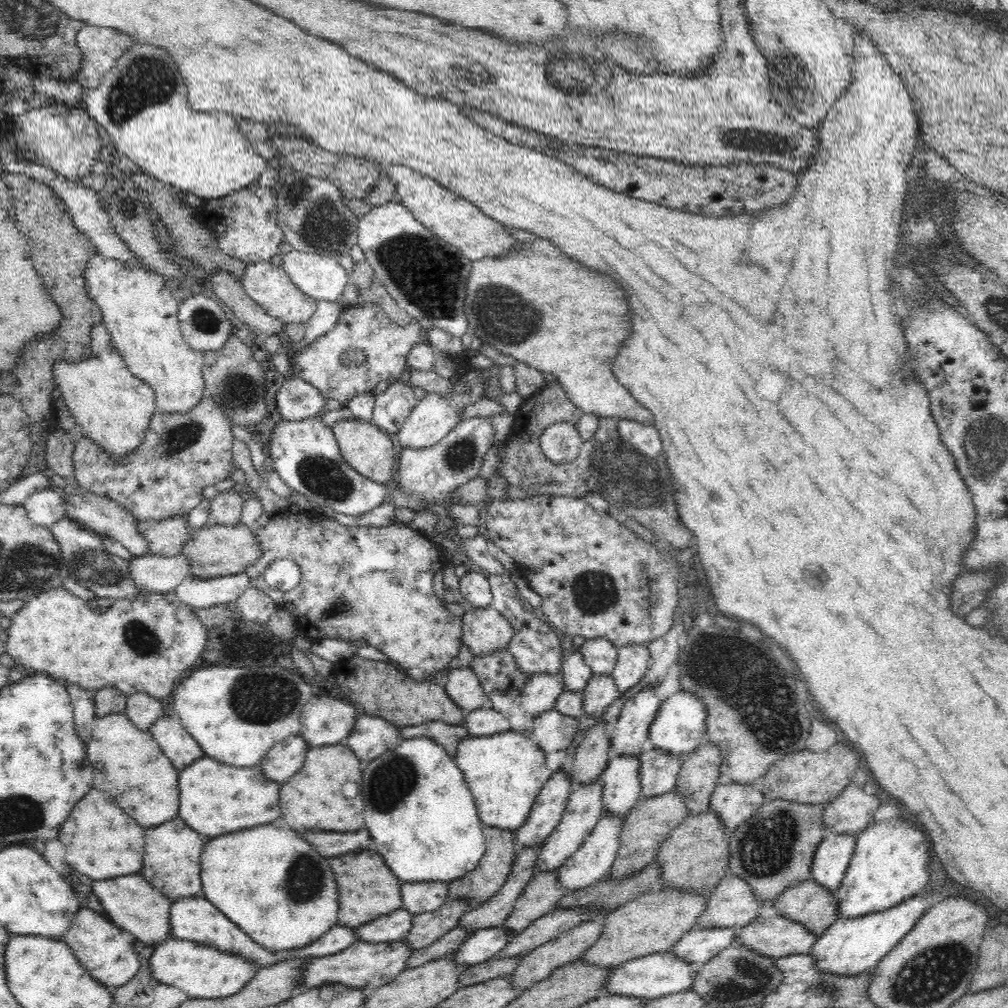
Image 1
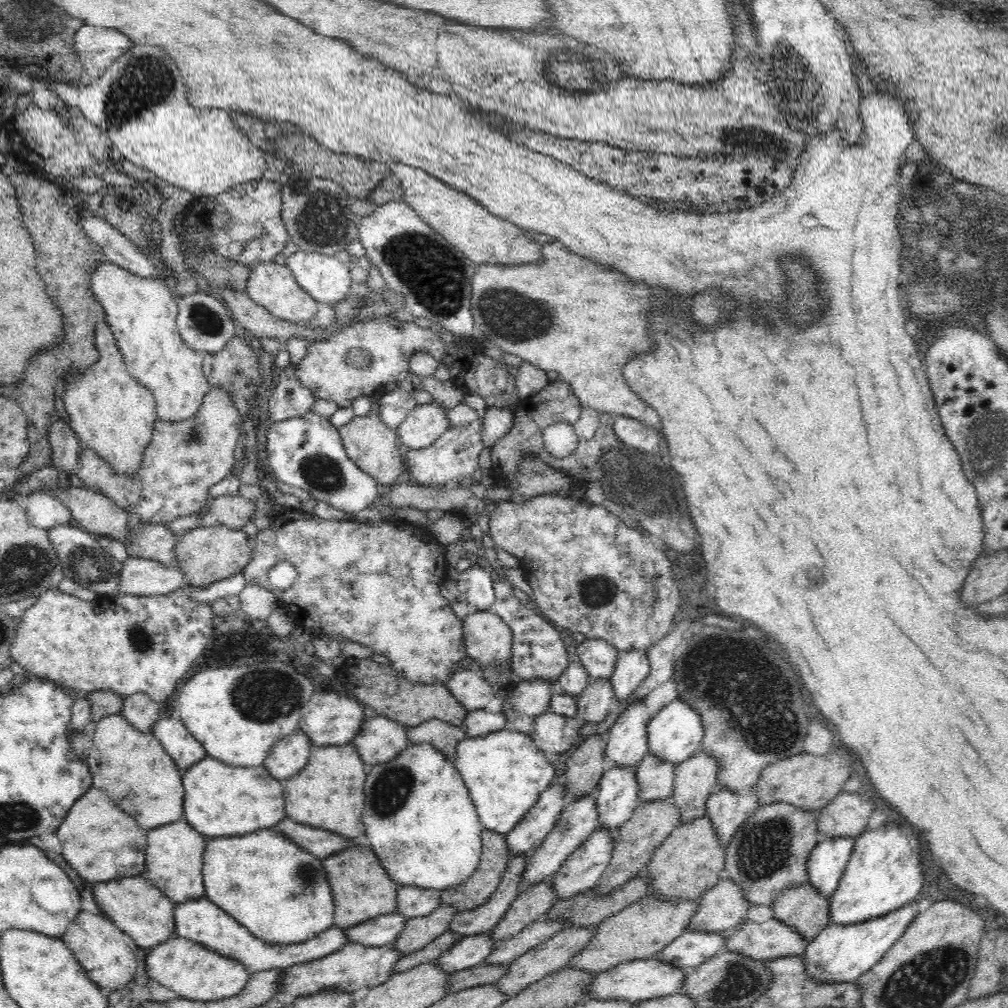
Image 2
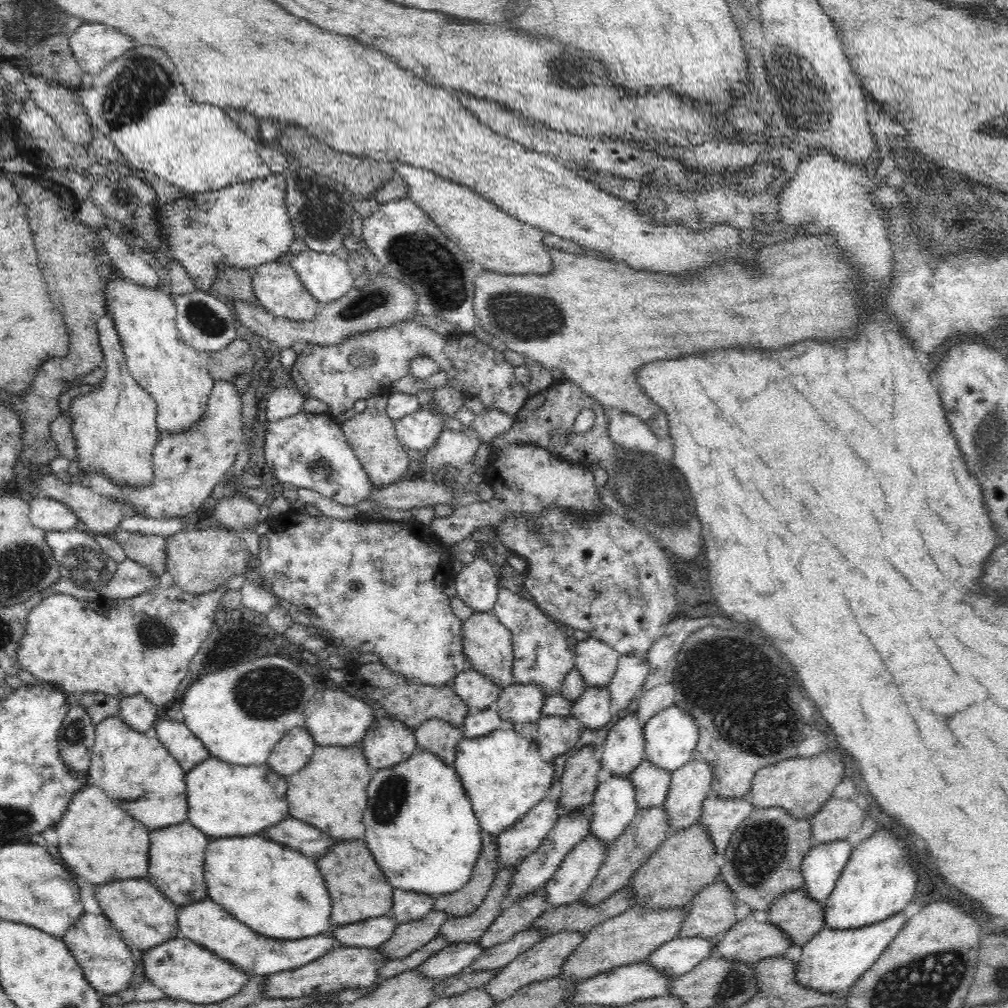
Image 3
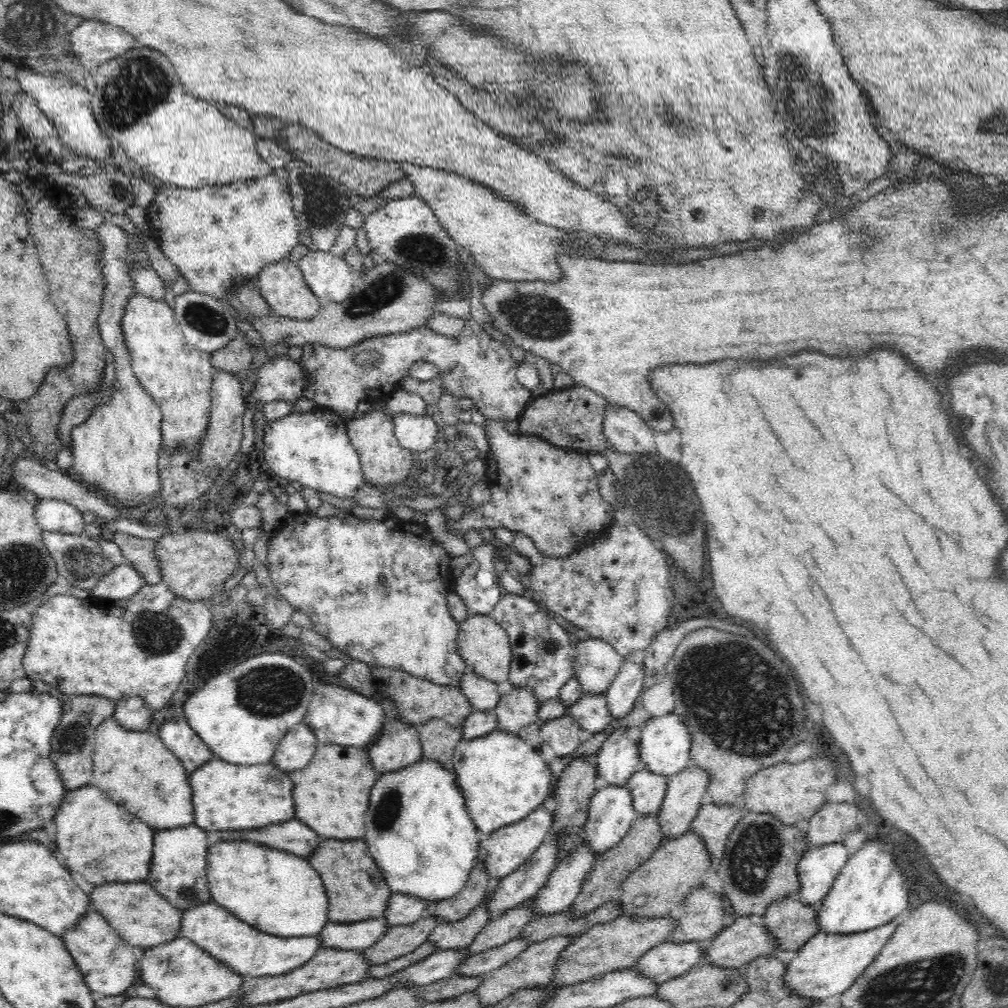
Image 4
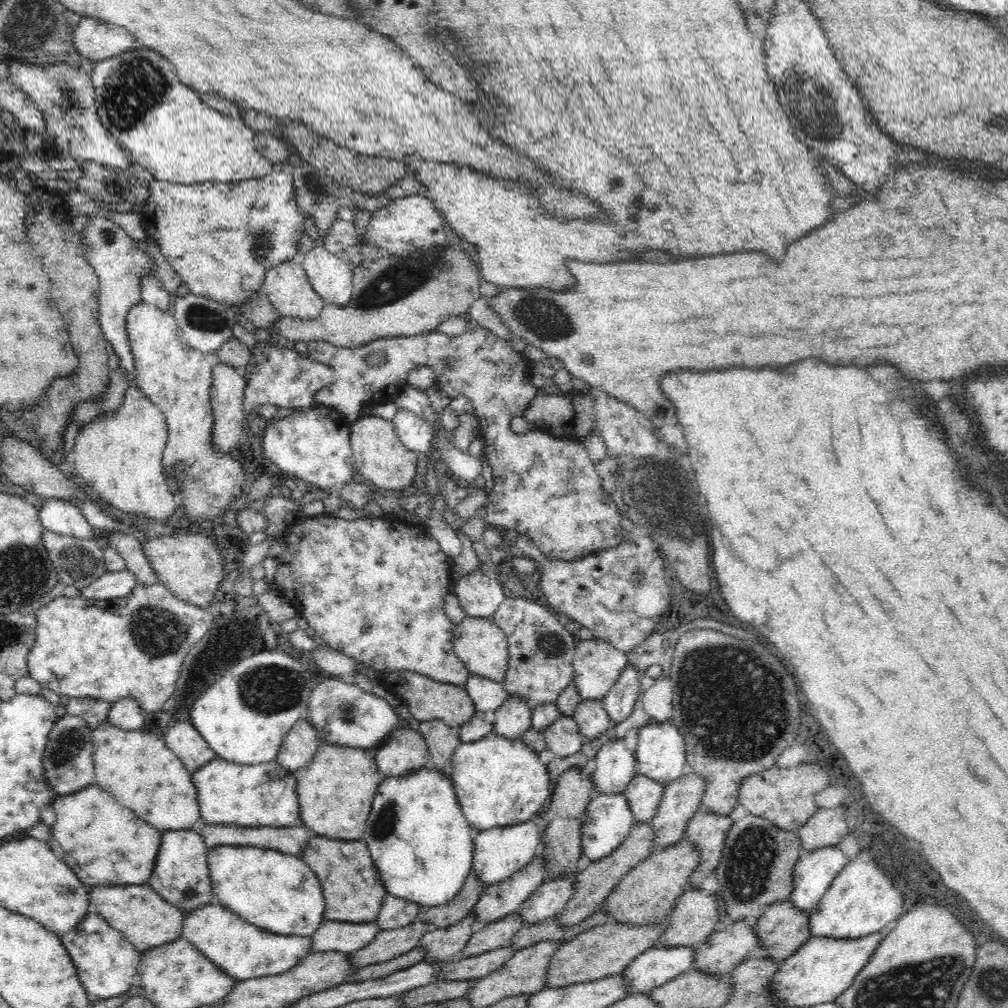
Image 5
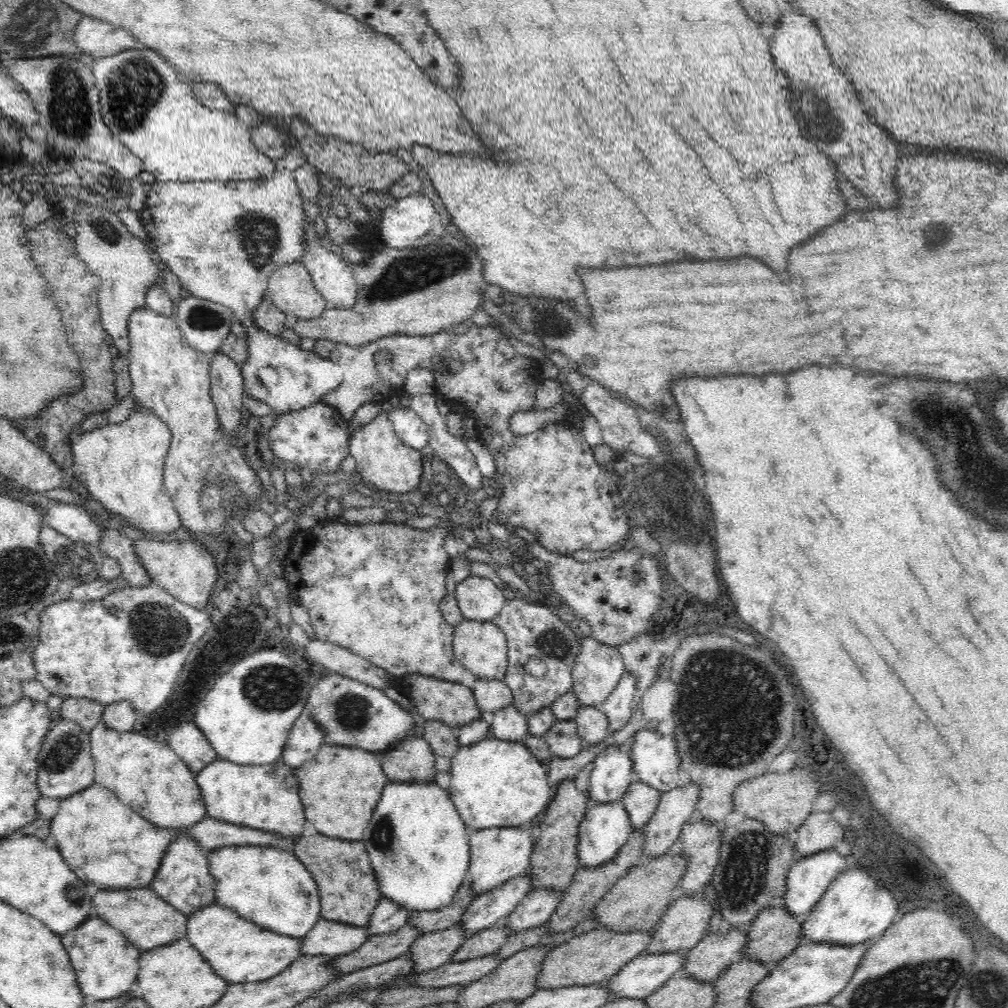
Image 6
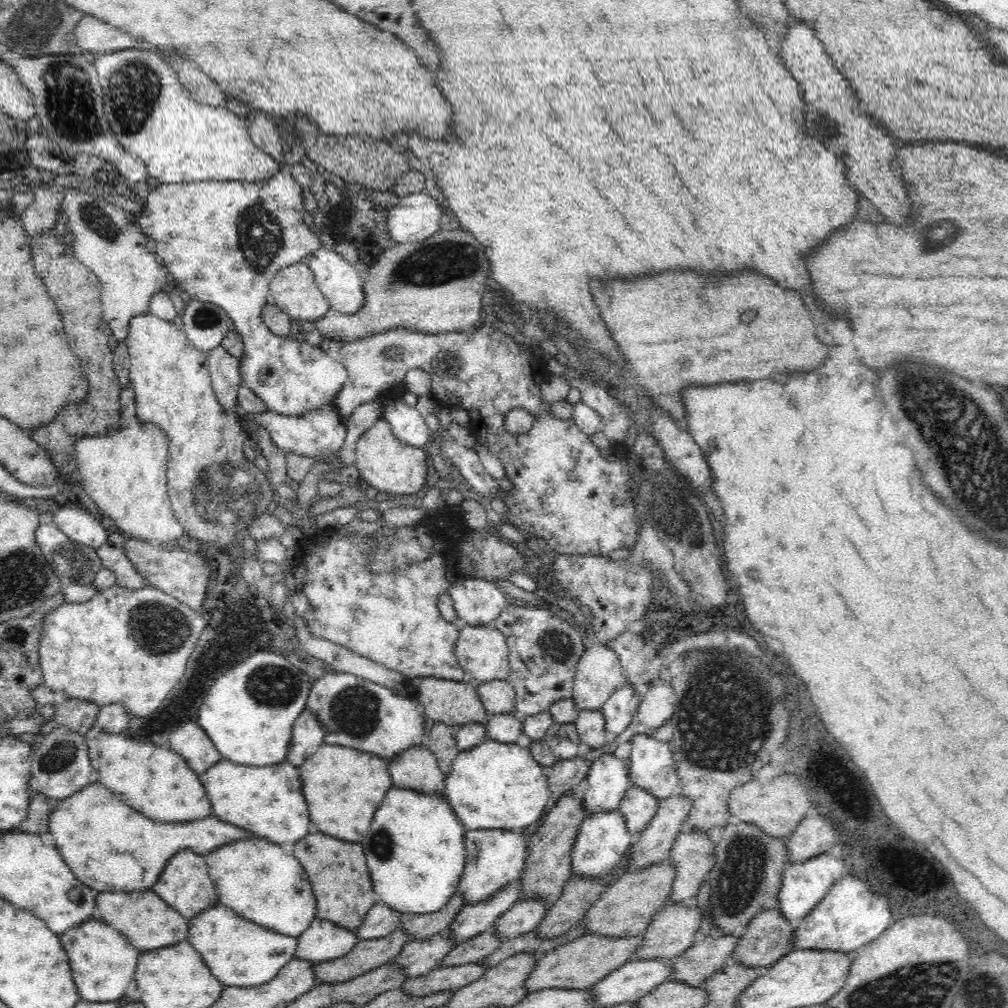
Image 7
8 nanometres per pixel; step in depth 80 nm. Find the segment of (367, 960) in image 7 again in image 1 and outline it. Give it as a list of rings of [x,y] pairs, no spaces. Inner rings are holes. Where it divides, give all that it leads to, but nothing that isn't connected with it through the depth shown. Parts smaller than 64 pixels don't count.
[[[448,898],[438,910],[413,915],[412,928],[405,937],[408,945],[412,950],[430,946],[456,928],[460,918],[470,909],[468,901]]]

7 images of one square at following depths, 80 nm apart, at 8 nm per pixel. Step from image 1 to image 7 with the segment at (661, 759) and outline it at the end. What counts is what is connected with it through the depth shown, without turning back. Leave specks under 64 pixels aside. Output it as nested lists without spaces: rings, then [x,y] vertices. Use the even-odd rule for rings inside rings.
[[[630,784],[618,809],[622,811],[628,833],[638,836],[657,813],[659,800],[654,794]]]

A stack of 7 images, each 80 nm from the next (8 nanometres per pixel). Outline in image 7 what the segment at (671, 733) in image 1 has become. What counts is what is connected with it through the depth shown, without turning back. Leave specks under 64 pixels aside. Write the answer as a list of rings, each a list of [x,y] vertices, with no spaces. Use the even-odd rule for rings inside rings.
[[[637,734],[632,737],[629,776],[632,784],[654,794],[660,800],[678,791],[677,771],[673,762],[671,743]]]

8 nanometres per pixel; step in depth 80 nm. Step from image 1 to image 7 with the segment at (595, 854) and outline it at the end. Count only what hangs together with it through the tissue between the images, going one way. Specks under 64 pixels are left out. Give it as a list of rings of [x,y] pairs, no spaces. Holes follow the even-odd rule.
[[[540,897],[518,899],[516,904],[494,922],[492,930],[498,933],[500,940],[511,939],[530,931],[536,931],[538,924],[544,920],[550,904]]]

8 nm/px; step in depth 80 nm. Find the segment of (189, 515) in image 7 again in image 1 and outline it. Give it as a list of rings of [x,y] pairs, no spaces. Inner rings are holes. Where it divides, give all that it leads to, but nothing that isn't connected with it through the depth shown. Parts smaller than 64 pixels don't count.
[[[96,254],[92,256],[92,258],[89,258],[83,273],[85,276],[85,289],[87,290],[89,297],[99,306],[102,313],[102,323],[111,334],[112,342],[114,343],[116,350],[123,356],[130,373],[148,383],[155,392],[155,408],[162,413],[185,413],[191,408],[194,408],[194,406],[196,406],[204,397],[203,390],[205,389],[205,380],[203,377],[203,369],[205,364],[205,351],[194,351],[182,336],[180,321],[177,317],[180,302],[174,298],[173,289],[171,285],[166,282],[165,277],[151,269],[144,269],[144,267],[140,267],[140,265],[124,263],[122,261],[118,261],[118,259],[105,257],[100,254]]]

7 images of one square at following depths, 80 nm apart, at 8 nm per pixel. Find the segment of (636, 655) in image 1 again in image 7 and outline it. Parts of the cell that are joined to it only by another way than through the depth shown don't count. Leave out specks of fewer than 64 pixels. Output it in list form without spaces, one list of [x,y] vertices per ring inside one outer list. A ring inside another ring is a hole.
[[[628,680],[616,689],[603,704],[606,732],[609,737],[620,734],[632,721],[634,714],[634,689]]]

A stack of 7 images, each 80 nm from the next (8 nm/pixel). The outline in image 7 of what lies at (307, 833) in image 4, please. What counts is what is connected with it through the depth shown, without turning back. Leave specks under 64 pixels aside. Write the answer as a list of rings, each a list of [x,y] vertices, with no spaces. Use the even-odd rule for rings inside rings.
[[[91,782],[86,788],[63,800],[49,816],[49,830],[56,838],[56,848],[60,850],[62,858],[76,874],[76,878],[100,892],[144,890],[154,886],[168,859],[178,853],[180,848],[192,848],[193,852],[207,855],[230,842],[259,838],[244,828],[220,822],[212,815],[190,824],[152,822],[146,816],[134,812],[130,806],[122,804],[99,782]],[[118,854],[128,854],[134,860],[134,864],[140,868],[136,876],[132,874],[134,870],[130,870],[130,860]]]

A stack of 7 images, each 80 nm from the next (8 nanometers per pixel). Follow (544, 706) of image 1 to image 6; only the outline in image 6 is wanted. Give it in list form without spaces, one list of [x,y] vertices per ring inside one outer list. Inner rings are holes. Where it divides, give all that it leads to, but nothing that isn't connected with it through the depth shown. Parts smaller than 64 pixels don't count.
[[[513,702],[509,705],[495,713],[490,730],[499,739],[523,742],[528,734],[528,715],[520,712]]]

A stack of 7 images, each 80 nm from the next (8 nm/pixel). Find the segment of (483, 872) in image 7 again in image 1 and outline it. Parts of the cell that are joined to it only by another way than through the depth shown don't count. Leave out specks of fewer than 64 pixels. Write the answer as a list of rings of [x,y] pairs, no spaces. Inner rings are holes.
[[[564,769],[552,772],[544,783],[524,826],[514,831],[517,848],[542,845],[560,824],[573,789],[571,778]]]

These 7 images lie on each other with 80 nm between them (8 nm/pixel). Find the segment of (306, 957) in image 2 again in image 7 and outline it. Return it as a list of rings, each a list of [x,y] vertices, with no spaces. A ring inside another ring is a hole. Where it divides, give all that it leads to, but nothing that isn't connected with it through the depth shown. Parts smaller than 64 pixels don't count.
[[[220,902],[205,908],[189,922],[190,932],[186,939],[223,985],[243,987],[266,984],[295,957],[298,948],[298,937],[278,934],[254,924]]]

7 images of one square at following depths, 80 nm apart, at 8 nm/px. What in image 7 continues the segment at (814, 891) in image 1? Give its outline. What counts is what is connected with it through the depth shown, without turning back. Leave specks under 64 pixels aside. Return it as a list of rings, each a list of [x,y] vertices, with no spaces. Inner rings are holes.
[[[780,909],[760,911],[747,924],[744,934],[739,938],[731,957],[731,963],[738,962],[763,971],[794,949],[794,938],[796,938],[796,928],[786,921]]]

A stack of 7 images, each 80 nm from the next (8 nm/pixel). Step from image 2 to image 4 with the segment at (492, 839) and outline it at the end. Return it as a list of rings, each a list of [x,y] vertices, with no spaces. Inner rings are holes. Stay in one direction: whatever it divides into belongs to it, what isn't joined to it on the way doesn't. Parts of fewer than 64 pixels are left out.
[[[478,860],[464,888],[456,896],[430,901],[424,914],[436,917],[438,922],[454,922],[468,916],[486,898],[490,881],[486,865]]]

